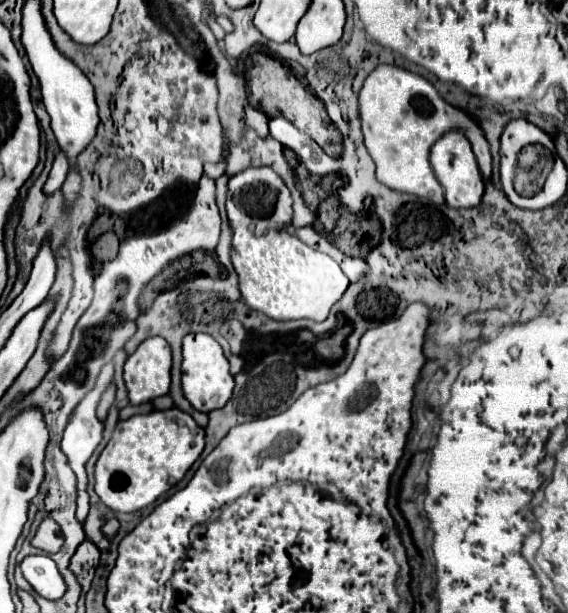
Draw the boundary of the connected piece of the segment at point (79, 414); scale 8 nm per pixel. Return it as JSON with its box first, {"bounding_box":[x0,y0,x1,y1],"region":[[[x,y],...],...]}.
{"bounding_box":[61,373,111,491],"region":[[[111,373],[101,375],[95,389],[91,393],[87,393],[85,399],[75,407],[71,421],[67,423],[65,433],[63,433],[61,451],[67,455],[69,465],[77,475],[79,491],[85,491],[85,487],[87,487],[85,463],[103,439],[103,425],[97,419],[97,403],[101,399],[101,393],[105,391],[109,379],[111,379]]]}

